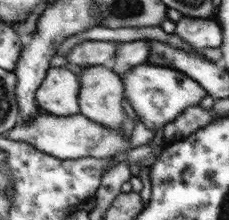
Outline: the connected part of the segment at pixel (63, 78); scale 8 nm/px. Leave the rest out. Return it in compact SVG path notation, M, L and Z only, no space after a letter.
M49 67L46 77L34 92L41 112L53 116L71 116L79 113L80 78L66 68Z

